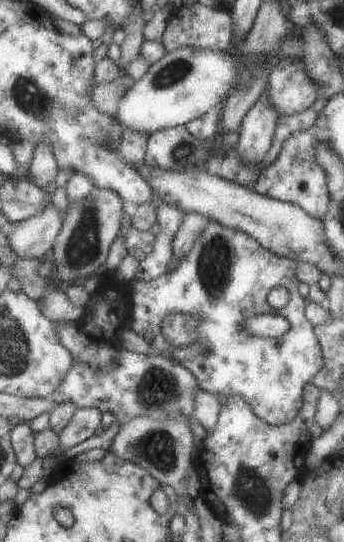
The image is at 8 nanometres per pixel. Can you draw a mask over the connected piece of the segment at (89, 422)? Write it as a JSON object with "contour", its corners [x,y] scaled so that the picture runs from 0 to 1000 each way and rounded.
{"contour":[[[241,751],[221,755],[203,779],[186,786],[169,804],[169,827],[180,827],[172,838],[201,827],[241,815],[270,803],[273,793],[294,780],[294,762],[279,753]]]}

